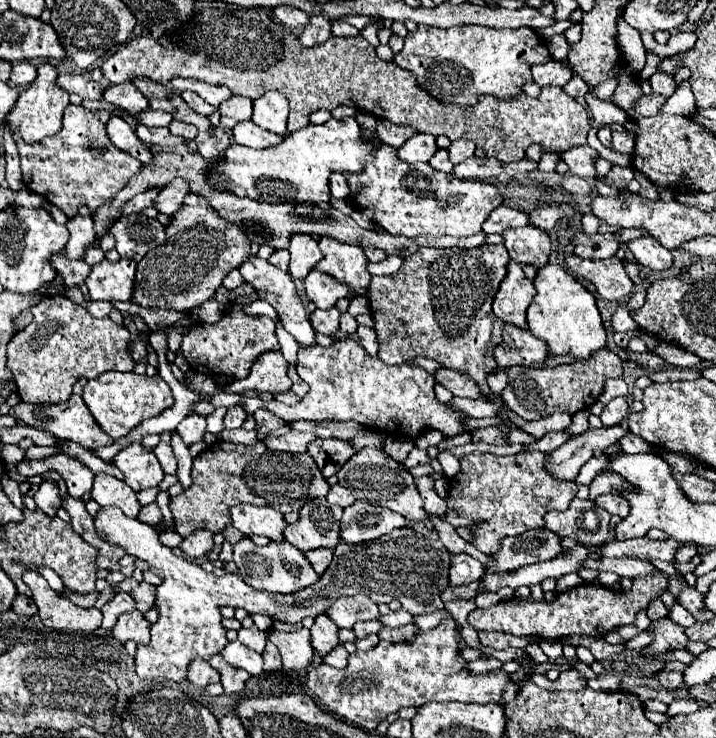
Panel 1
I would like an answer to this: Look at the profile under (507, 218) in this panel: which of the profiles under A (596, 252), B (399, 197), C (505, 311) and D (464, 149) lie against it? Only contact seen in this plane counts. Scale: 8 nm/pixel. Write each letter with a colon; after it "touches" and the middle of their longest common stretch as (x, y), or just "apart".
A: apart
B: touches (489, 215)
C: apart
D: apart

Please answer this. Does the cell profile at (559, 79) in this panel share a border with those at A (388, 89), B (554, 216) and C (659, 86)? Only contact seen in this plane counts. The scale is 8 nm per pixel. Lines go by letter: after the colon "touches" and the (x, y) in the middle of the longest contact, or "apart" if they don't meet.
A: touches (552, 85)
B: apart
C: apart

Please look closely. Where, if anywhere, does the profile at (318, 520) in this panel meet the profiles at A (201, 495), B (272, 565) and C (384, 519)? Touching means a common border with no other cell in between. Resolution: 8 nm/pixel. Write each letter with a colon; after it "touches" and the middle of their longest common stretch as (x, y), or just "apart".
A: touches (311, 498)
B: touches (293, 545)
C: touches (339, 525)

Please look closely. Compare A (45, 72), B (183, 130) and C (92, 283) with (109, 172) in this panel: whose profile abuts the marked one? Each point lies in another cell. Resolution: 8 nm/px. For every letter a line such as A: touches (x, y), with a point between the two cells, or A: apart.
A: touches (46, 136)
B: apart
C: apart

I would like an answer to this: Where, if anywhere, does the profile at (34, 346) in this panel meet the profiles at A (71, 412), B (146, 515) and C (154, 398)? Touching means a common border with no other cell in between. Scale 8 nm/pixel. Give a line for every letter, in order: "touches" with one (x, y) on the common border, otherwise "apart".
A: touches (45, 403)
B: apart
C: touches (109, 370)

